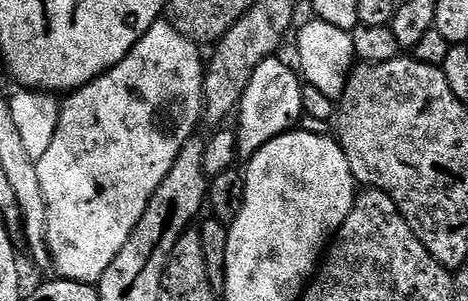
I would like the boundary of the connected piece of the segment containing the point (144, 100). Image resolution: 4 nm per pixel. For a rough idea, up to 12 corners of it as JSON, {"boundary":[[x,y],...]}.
{"boundary":[[156,21],[61,103],[37,163],[57,277],[96,284],[199,133]]}

